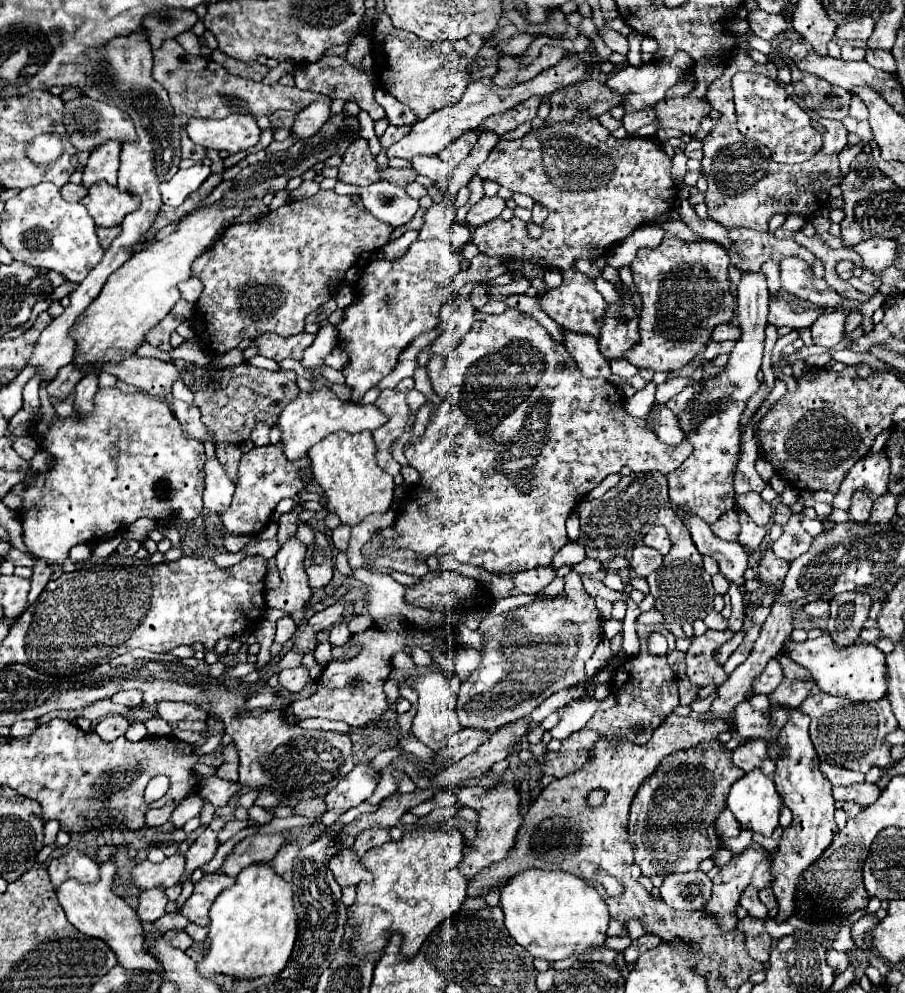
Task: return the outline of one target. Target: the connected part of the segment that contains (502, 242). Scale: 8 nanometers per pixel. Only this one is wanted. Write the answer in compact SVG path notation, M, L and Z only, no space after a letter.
M590 116L574 118L572 122L556 122L548 128L530 132L520 140L512 140L512 142L500 140L496 148L490 152L488 160L478 168L478 176L482 180L486 178L494 180L512 192L528 194L538 204L542 204L548 210L548 218L542 224L546 232L540 238L530 238L526 232L524 220L512 218L506 222L502 218L496 218L490 224L476 228L472 234L472 242L478 246L480 252L488 256L516 258L516 260L528 258L528 262L538 264L540 268L562 270L564 282L560 284L560 288L547 290L543 296L537 296L538 306L564 330L598 338L600 328L602 328L602 318L606 312L606 302L596 290L594 282L576 270L576 262L582 258L596 260L604 256L606 250L620 244L636 228L656 222L662 214L672 210L678 200L678 188L674 188L670 170L672 170L672 162L664 154L660 144L656 144L650 138L618 140L608 130L604 130L596 118L590 118Z

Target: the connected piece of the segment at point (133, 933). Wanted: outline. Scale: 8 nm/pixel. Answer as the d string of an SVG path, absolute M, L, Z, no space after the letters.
M104 862L100 866L100 882L98 884L78 884L76 880L66 880L58 890L58 902L62 904L66 918L74 928L78 928L82 934L104 940L110 950L116 954L118 964L126 970L146 970L146 972L162 972L162 966L156 962L156 958L144 950L144 930L140 920L136 918L136 912L126 904L124 898L116 898L112 892L116 866L114 862Z

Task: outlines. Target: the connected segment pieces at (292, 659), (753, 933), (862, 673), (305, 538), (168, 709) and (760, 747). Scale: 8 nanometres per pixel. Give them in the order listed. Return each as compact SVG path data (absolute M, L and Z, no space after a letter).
M288 650L288 652L282 656L282 660L274 666L274 674L278 674L278 672L280 672L280 670L284 670L284 668L300 666L300 660L302 660L302 656L300 656L300 654L296 654L294 650Z
M746 916L744 920L738 920L736 928L744 934L746 938L746 950L748 956L756 962L768 962L770 956L770 946L772 946L772 938L764 928L764 922L752 916Z
M822 634L816 640L804 640L804 642L788 640L778 654L786 654L796 664L810 670L816 686L822 692L828 692L834 696L846 696L848 700L854 700L854 702L876 702L886 694L884 652L880 652L872 644L860 642L860 644L854 644L854 648L848 648L846 652L842 652L834 648L834 642L830 640L830 636Z
M304 523L298 526L296 537L305 546L312 544L312 542L315 540L315 534L311 528L311 525L308 523Z
M158 702L158 704L154 704L154 710L160 714L160 718L164 718L170 724L174 724L178 720L206 722L206 718L208 718L206 710L196 708L194 704L186 704L186 702Z
M754 738L748 744L742 744L734 750L734 764L744 772L752 772L760 768L764 774L774 772L774 762L768 758L766 742L762 738Z

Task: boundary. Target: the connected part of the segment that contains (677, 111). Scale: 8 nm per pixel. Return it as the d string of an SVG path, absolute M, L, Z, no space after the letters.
M692 96L664 98L654 104L656 128L678 128L686 134L696 134L700 120L710 114L710 104Z

